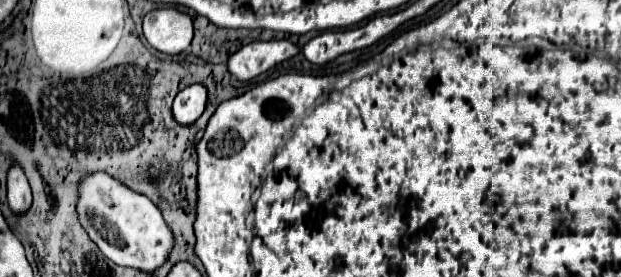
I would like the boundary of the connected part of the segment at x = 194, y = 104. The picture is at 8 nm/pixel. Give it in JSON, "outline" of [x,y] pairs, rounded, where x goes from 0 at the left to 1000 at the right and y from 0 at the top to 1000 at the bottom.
{"outline":[[[304,307],[295,329],[288,329],[279,365],[279,430],[288,451],[308,451],[330,401],[330,372],[333,321],[327,307]]]}

